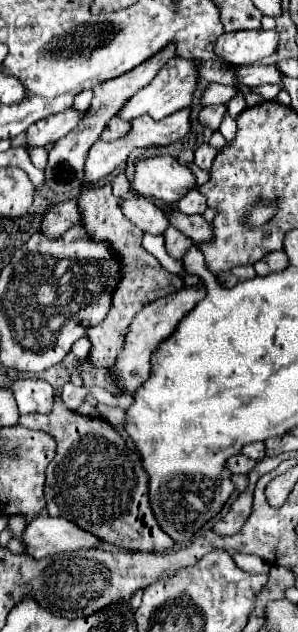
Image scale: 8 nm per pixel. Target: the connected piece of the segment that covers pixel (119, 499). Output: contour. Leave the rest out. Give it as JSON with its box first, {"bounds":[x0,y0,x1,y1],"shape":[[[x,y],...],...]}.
{"bounds":[21,397,173,551],"shape":[[[55,397],[55,407],[49,415],[23,415],[21,425],[31,429],[41,429],[57,441],[57,455],[47,467],[47,513],[61,515],[77,523],[81,529],[97,535],[109,545],[125,547],[131,551],[165,551],[173,547],[173,539],[161,531],[151,507],[149,507],[149,475],[141,467],[141,457],[137,451],[129,449],[119,431],[103,417],[83,417],[75,411],[69,411],[59,397]]]}

